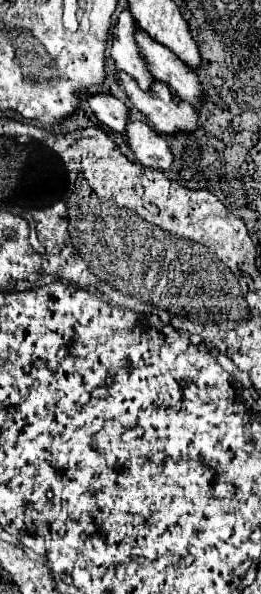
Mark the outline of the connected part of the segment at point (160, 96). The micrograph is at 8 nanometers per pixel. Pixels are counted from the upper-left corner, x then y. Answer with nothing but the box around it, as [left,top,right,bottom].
[119,72,199,134]

